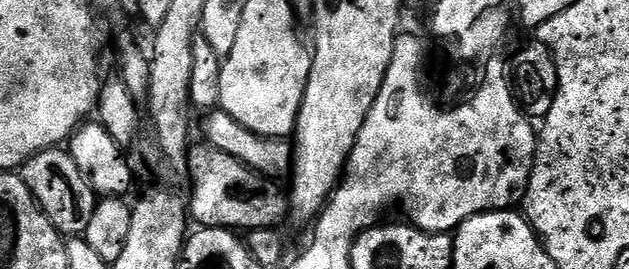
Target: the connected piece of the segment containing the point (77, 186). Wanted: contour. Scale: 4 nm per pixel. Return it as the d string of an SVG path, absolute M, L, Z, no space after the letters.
M67 148L43 149L40 153L35 153L20 166L18 176L26 183L26 187L39 203L40 210L44 212L46 219L50 219L61 237L83 237L96 210L98 194L92 190L82 171L78 171L78 163L74 163Z

